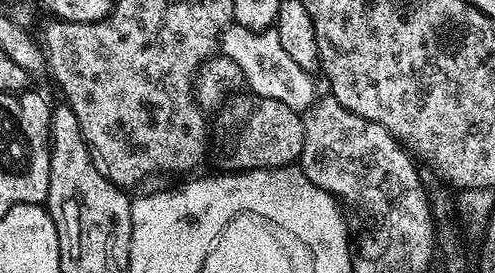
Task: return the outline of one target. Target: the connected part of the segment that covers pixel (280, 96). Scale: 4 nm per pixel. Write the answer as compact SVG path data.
M236 23L232 24L221 34L219 49L222 56L234 59L238 64L250 92L263 95L264 98L276 99L300 113L306 112L317 99L314 76L303 71L303 67L287 54L279 42L276 28L251 30Z

